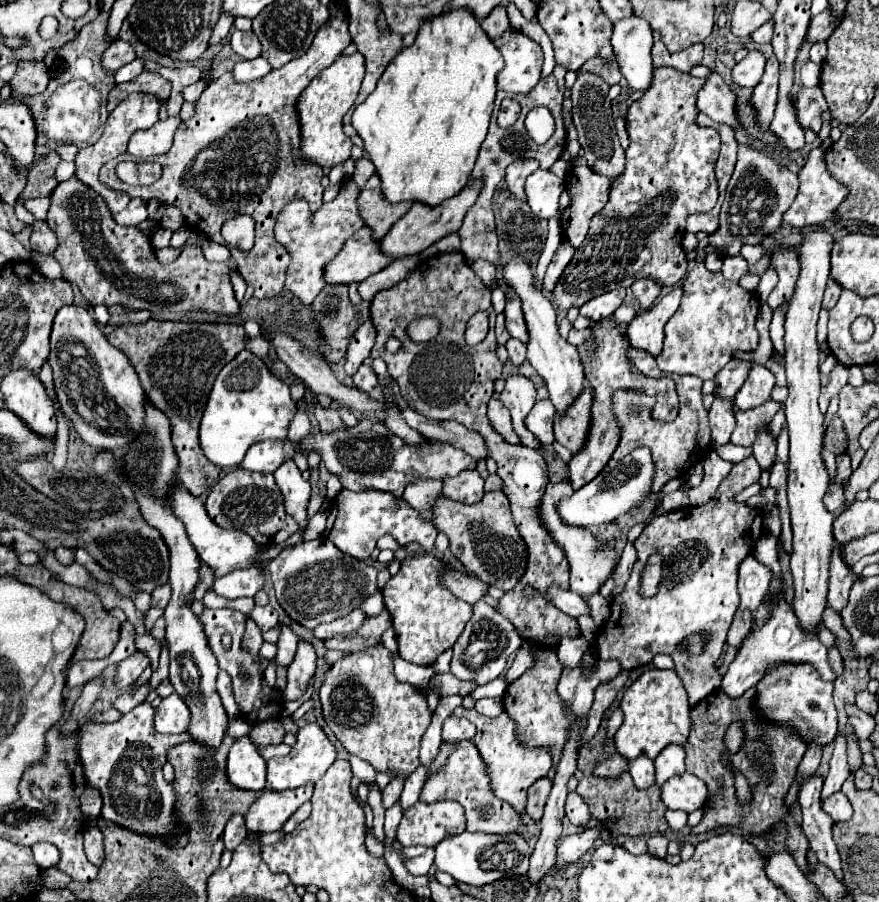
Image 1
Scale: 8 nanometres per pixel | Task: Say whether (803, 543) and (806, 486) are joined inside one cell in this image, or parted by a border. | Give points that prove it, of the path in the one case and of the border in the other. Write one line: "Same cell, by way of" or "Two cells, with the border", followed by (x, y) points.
Same cell, by way of (809, 533)

